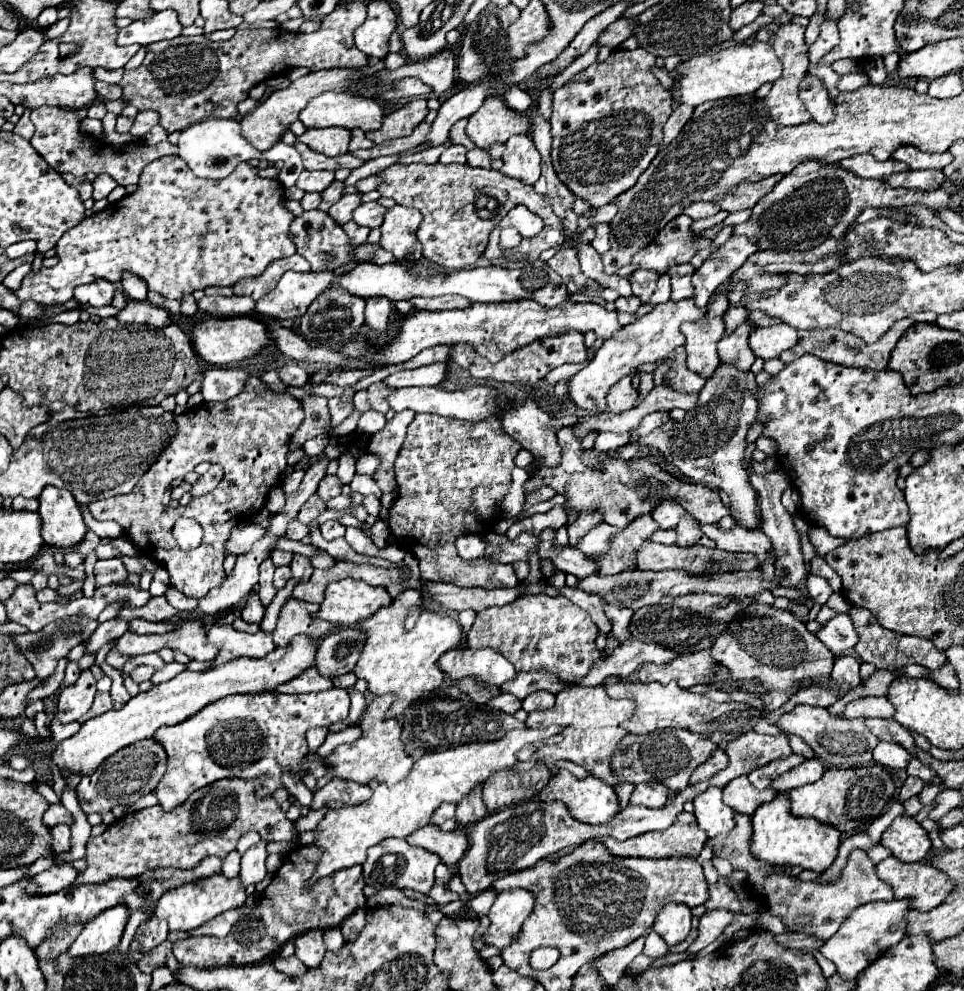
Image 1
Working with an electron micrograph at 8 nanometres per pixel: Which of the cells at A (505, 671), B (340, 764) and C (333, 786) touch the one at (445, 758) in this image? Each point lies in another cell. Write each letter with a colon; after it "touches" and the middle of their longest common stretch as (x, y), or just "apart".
A: apart
B: touches (401, 779)
C: touches (352, 805)

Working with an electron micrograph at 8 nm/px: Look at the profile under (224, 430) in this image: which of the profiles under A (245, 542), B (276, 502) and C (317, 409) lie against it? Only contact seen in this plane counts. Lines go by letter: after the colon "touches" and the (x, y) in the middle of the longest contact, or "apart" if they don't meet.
A: touches (229, 536)
B: touches (267, 495)
C: touches (302, 420)

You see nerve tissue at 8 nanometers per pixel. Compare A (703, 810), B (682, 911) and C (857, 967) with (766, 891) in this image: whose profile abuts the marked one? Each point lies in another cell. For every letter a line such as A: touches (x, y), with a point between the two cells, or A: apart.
A: touches (726, 832)
B: apart
C: touches (854, 910)

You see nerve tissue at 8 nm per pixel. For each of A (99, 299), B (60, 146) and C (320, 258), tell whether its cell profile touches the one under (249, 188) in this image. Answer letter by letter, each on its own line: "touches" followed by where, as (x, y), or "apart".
A: touches (92, 282)
B: touches (151, 162)
C: touches (291, 237)

